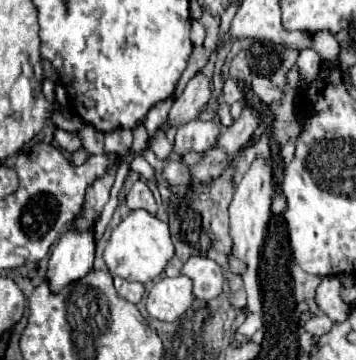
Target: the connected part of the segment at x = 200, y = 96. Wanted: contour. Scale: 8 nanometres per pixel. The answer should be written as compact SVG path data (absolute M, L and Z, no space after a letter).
M197 72L189 80L185 92L179 98L175 98L175 104L169 114L169 124L183 124L197 118L199 110L205 108L209 96L211 96L211 88L207 76L203 72Z

